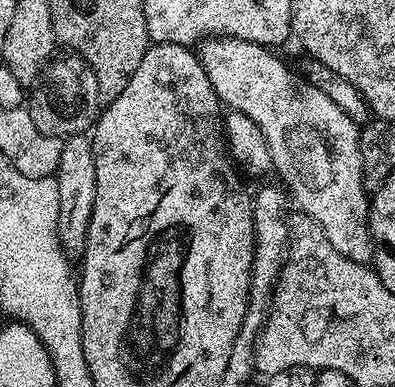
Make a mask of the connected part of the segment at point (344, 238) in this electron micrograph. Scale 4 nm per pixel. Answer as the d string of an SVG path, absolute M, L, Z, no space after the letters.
M226 37L204 39L197 51L220 104L224 108L245 113L245 117L252 119L257 129L265 133L274 174L283 178L281 181L290 202L294 206L296 203L298 210L319 226L337 253L345 253L345 257L358 263L370 264L375 254L375 244L371 241L371 230L367 224L369 192L363 186L361 173L360 124L354 123L341 105L333 105L326 93L310 82L304 81L299 88L295 88L290 71L275 53L260 43Z

